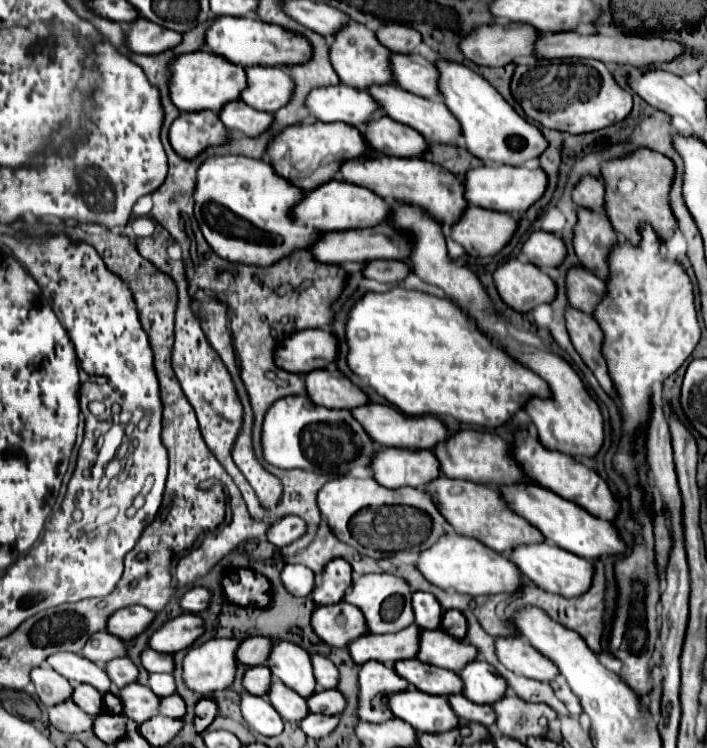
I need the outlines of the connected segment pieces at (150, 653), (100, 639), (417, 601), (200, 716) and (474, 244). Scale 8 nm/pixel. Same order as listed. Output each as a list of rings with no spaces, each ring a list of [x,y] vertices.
[[[152,648],[142,652],[142,666],[148,672],[174,672],[174,658],[166,652],[156,652]]]
[[[96,632],[84,646],[82,656],[92,660],[98,666],[106,666],[108,660],[126,656],[126,642],[118,636],[112,636],[110,632]]]
[[[414,592],[412,606],[414,606],[414,614],[416,614],[416,624],[420,624],[422,628],[428,628],[428,630],[440,626],[442,608],[440,608],[440,602],[432,594]]]
[[[204,696],[204,698],[196,704],[196,718],[194,718],[196,732],[204,732],[204,730],[212,724],[212,720],[216,718],[216,712],[218,712],[216,700],[210,698],[210,696]]]
[[[468,206],[460,222],[452,226],[452,238],[460,242],[460,246],[464,246],[470,256],[494,256],[512,240],[516,228],[518,228],[518,218],[514,218],[512,214]]]

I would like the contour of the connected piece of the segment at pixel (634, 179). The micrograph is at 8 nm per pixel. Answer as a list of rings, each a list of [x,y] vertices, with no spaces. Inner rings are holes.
[[[638,150],[628,158],[612,160],[602,166],[602,178],[606,184],[606,216],[618,234],[622,234],[632,244],[640,242],[640,224],[652,224],[656,234],[666,244],[676,228],[676,218],[670,208],[670,188],[674,180],[674,162],[652,150]]]

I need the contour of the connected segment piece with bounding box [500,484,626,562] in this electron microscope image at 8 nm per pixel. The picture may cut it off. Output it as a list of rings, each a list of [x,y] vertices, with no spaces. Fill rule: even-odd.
[[[538,484],[504,486],[504,488],[500,488],[500,492],[502,492],[504,500],[508,500],[510,508],[514,512],[518,512],[520,516],[524,516],[530,524],[534,524],[548,542],[552,542],[580,558],[588,558],[592,562],[592,560],[600,560],[602,556],[618,556],[618,554],[626,552],[626,544],[618,536],[618,530],[614,524],[588,514],[578,504],[560,498],[554,492],[550,492]]]

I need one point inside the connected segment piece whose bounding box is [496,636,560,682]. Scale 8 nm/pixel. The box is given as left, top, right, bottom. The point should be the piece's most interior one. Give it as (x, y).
(517, 655)

